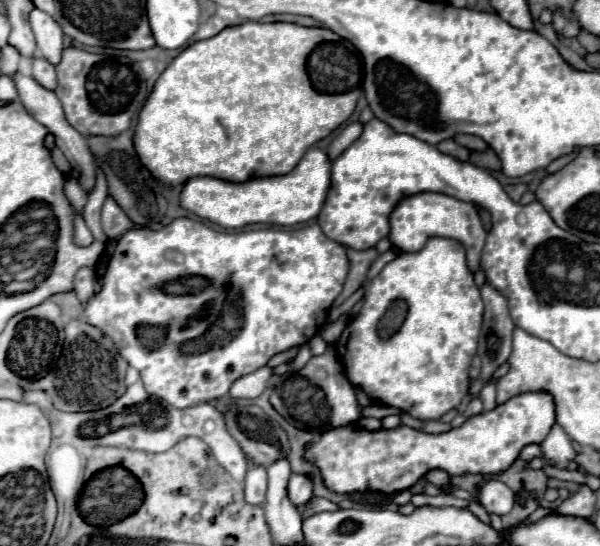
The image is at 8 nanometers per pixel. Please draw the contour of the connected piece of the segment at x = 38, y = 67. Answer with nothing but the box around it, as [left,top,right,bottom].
[32,58,56,90]

